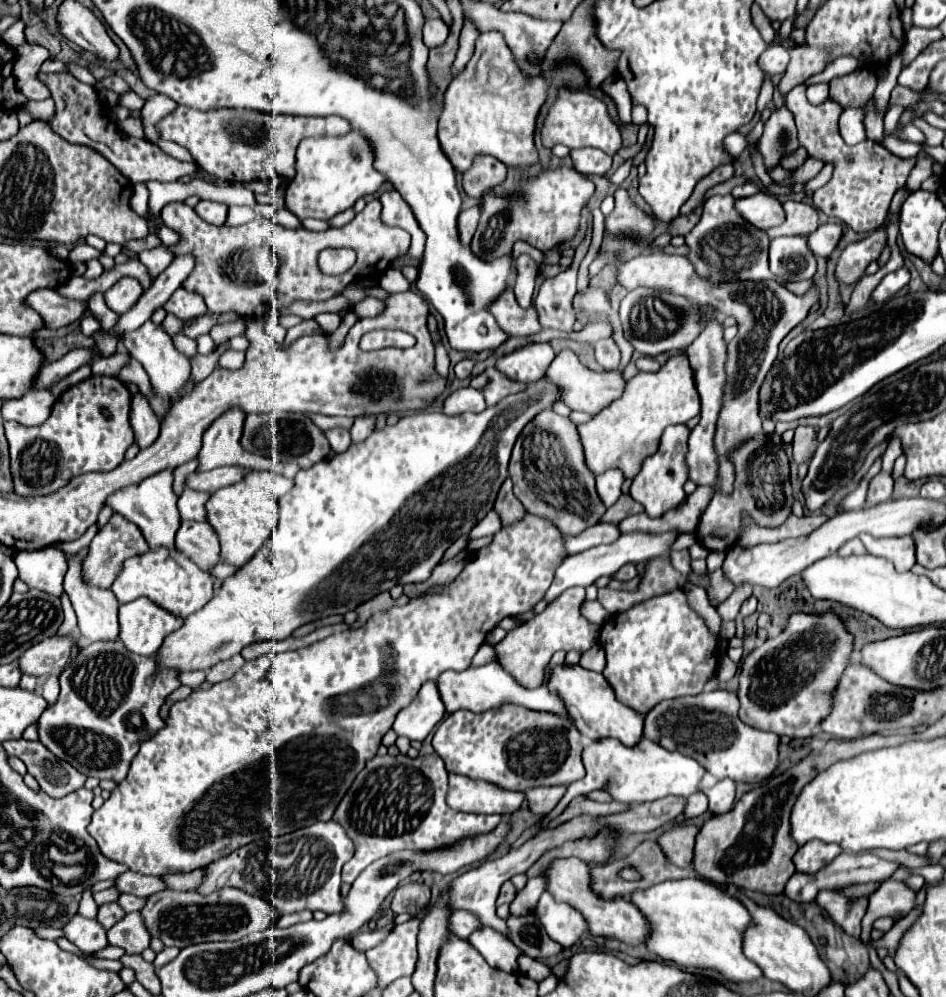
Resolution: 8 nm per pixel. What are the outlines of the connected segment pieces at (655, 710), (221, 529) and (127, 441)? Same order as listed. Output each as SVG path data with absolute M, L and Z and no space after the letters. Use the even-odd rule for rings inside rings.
M704 691L694 697L676 697L658 703L644 715L644 737L668 751L682 751L696 759L716 779L758 783L772 775L778 765L780 737L744 725L738 719L738 697L730 691Z
M252 471L244 483L234 483L216 491L206 503L208 523L220 535L220 545L224 551L224 561L236 567L248 563L258 549L266 545L270 535L278 525L278 501L294 487L294 481L272 473L272 471Z
M88 377L58 397L48 423L24 427L16 421L6 421L14 493L24 497L50 495L68 485L76 475L116 469L124 461L126 449L134 443L128 421L130 399L130 391L116 377ZM104 411L108 411L110 417L106 417Z

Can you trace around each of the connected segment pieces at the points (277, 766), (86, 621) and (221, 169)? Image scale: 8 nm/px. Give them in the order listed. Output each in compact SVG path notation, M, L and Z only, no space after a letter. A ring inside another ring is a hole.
M526 513L522 519L518 519L518 523L504 525L494 535L490 545L474 551L470 555L466 567L462 569L462 573L452 583L448 583L448 587L432 587L426 593L422 593L420 597L410 599L402 607L390 607L386 611L378 611L360 629L348 629L342 633L334 633L334 635L330 635L330 637L326 637L314 645L308 645L308 647L302 647L296 651L270 653L270 655L258 657L254 661L248 661L234 677L220 681L220 683L212 685L210 689L192 691L188 695L188 699L182 699L170 707L166 727L162 727L152 739L148 739L140 745L140 751L132 759L132 765L130 765L126 779L122 783L118 783L116 789L112 791L110 799L104 801L104 805L98 811L94 811L92 821L88 825L88 833L96 839L100 851L108 859L128 865L130 871L138 871L144 875L168 875L168 873L190 873L194 869L204 869L212 861L226 857L232 851L248 845L250 841L246 841L246 837L252 837L252 839L280 837L280 835L292 833L300 827L308 827L316 821L330 821L340 799L346 795L348 787L352 785L354 777L364 769L366 761L376 755L376 751L380 747L380 739L392 727L396 713L400 709L404 709L408 703L412 703L412 699L418 695L422 683L436 681L438 675L448 671L448 669L454 669L454 671L468 669L472 657L476 655L476 651L484 643L486 635L504 617L528 613L528 611L532 611L532 607L540 599L544 599L544 595L546 595L546 591L554 579L556 567L560 567L560 563L566 557L568 557L568 551L564 547L564 537L558 531L558 527L552 525L544 517ZM254 817L264 817L264 821L258 821L258 823L264 823L264 829L260 829L258 833L254 833L254 827L252 827L254 821L250 821L250 825L248 825L248 819L254 819Z
M84 547L76 555L68 557L68 573L66 573L66 583L64 583L64 591L70 597L72 607L76 611L76 617L78 617L78 629L80 629L82 639L86 643L118 639L118 603L116 603L116 597L112 595L110 589L102 589L102 587L96 587L96 585L90 585L84 581L82 561L86 555L88 555L88 547Z
M178 105L170 115L166 115L156 125L160 139L174 141L186 147L198 165L230 183L248 183L264 179L264 171L272 167L278 175L292 179L296 175L296 149L300 141L308 137L324 137L324 135L346 135L350 133L350 123L336 115L330 117L296 117L296 115L272 115L250 109L210 109L200 111L192 107ZM246 127L250 133L260 131L258 139L246 141Z

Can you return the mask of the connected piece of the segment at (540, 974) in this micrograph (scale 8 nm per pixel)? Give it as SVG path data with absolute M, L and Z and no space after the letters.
M522 955L522 957L520 957L520 971L522 971L526 977L534 979L534 981L542 981L542 979L546 979L548 975L552 975L552 971L550 971L550 967L548 967L546 963L536 961L536 959L530 959L528 955Z

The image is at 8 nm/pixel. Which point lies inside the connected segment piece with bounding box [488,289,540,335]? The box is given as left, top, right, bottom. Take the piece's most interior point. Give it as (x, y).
(506, 311)

